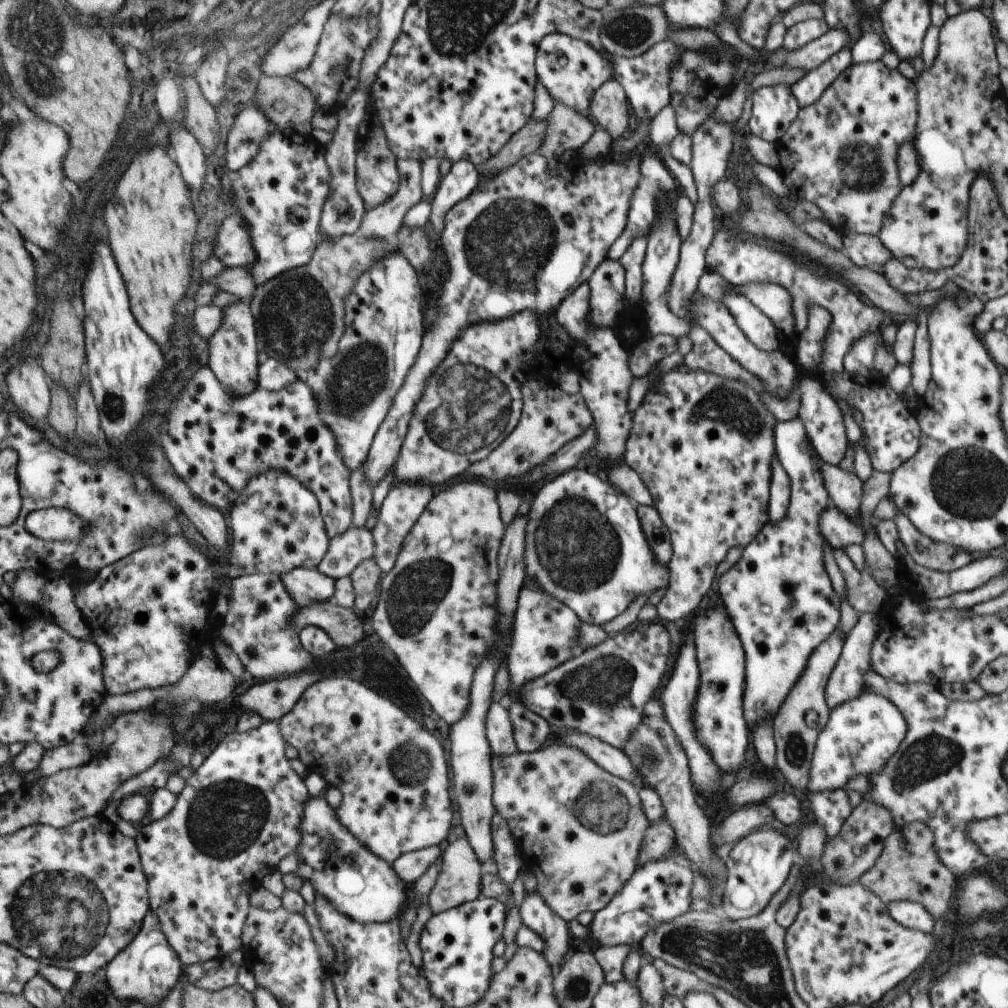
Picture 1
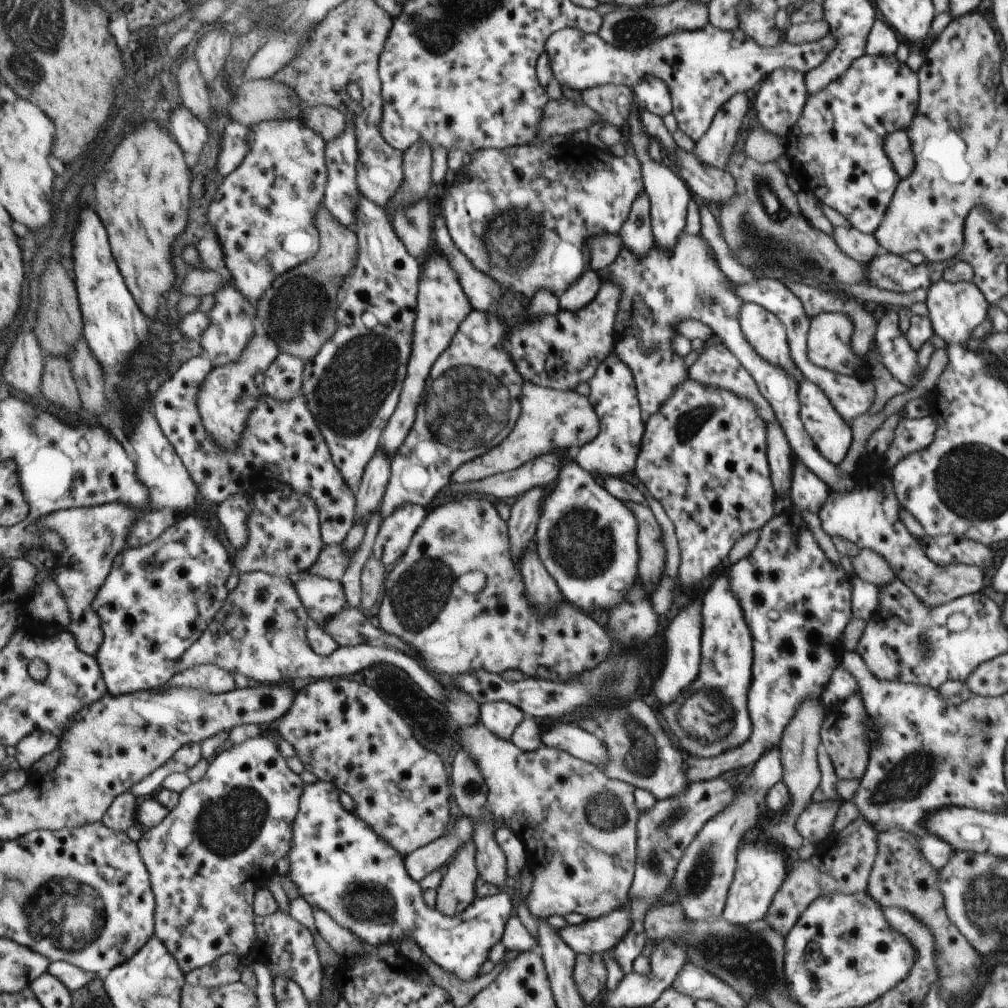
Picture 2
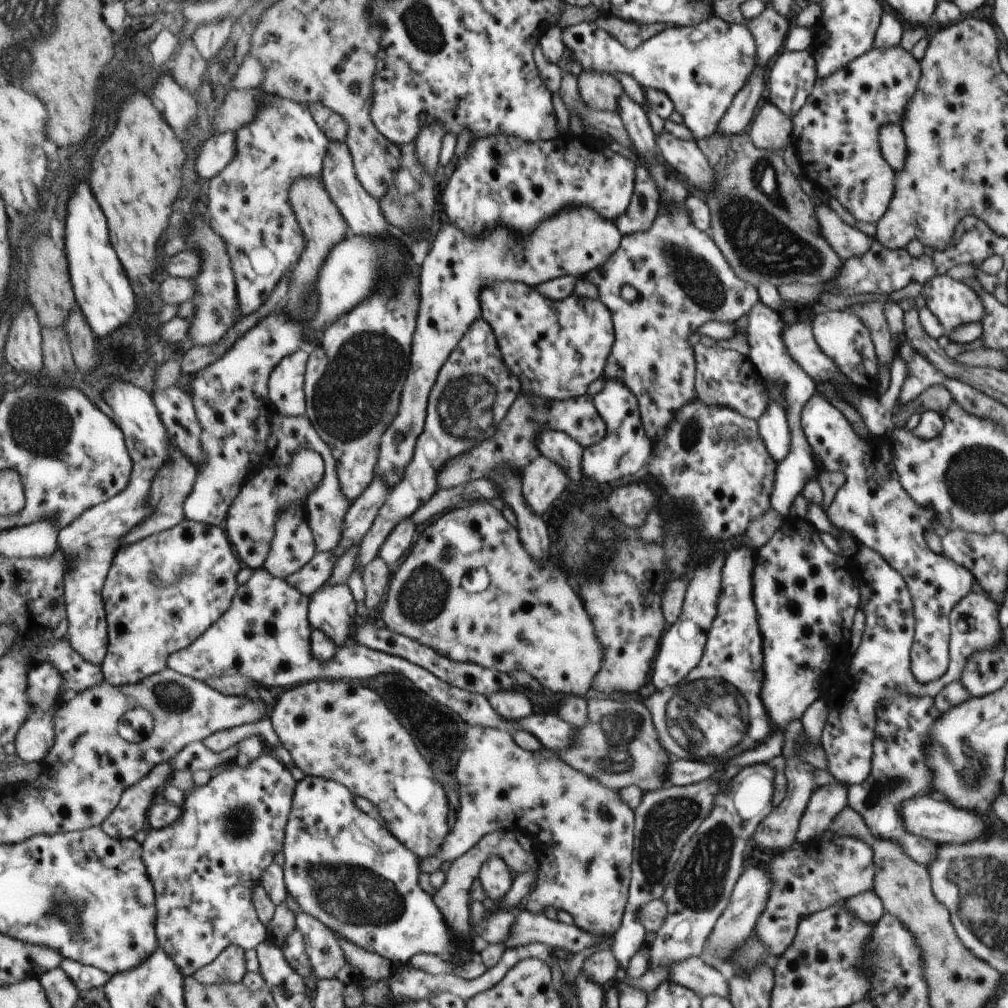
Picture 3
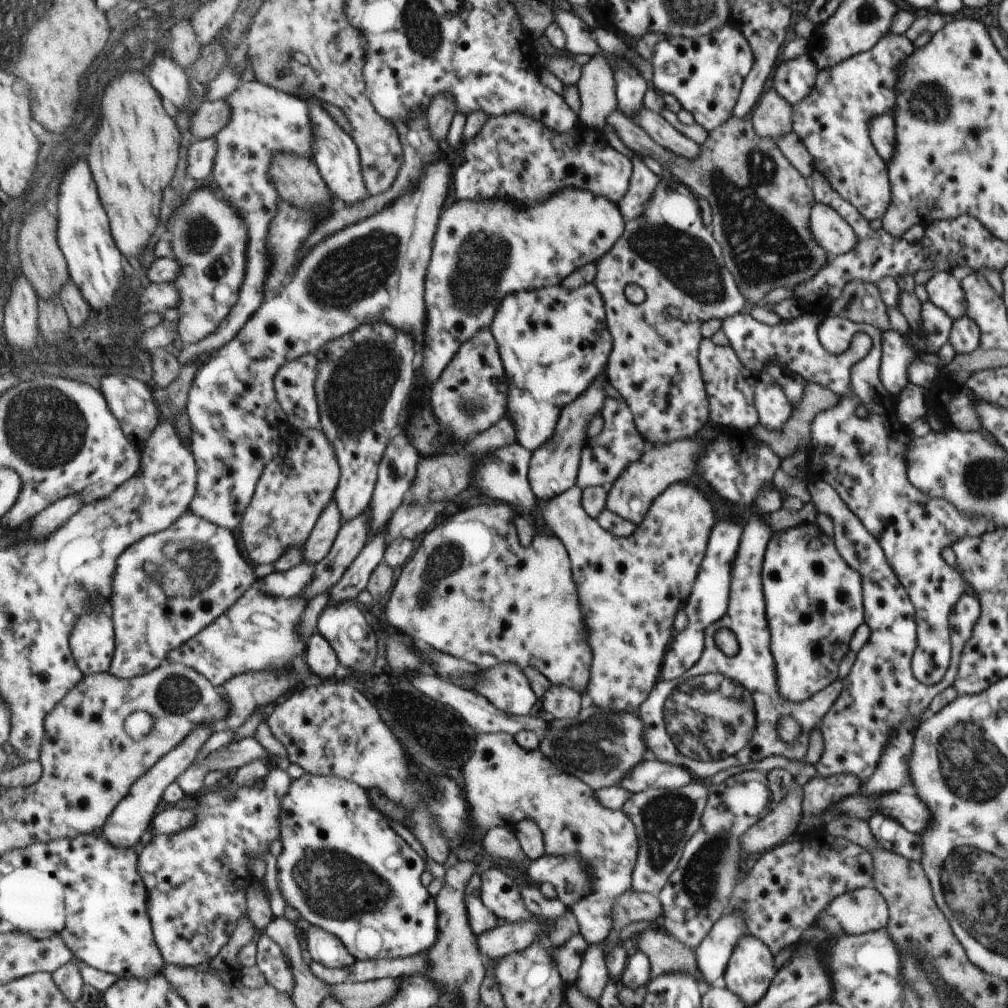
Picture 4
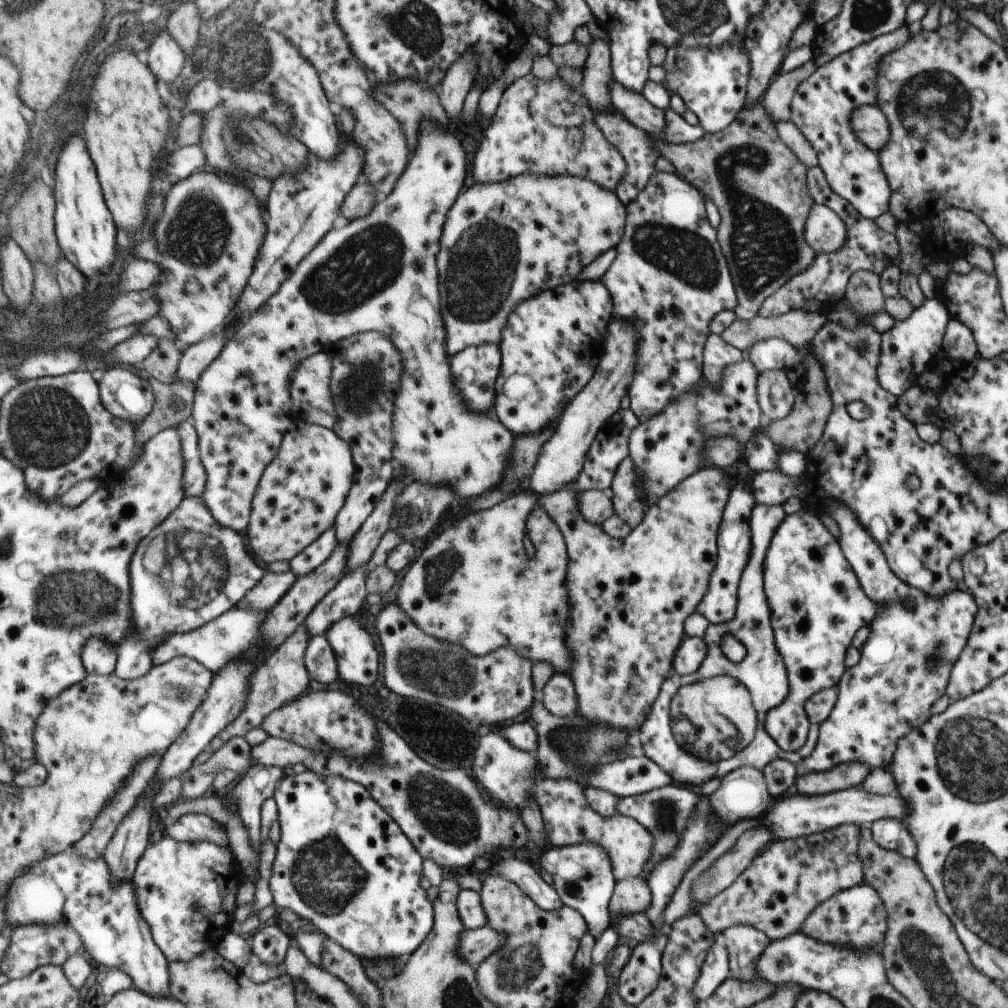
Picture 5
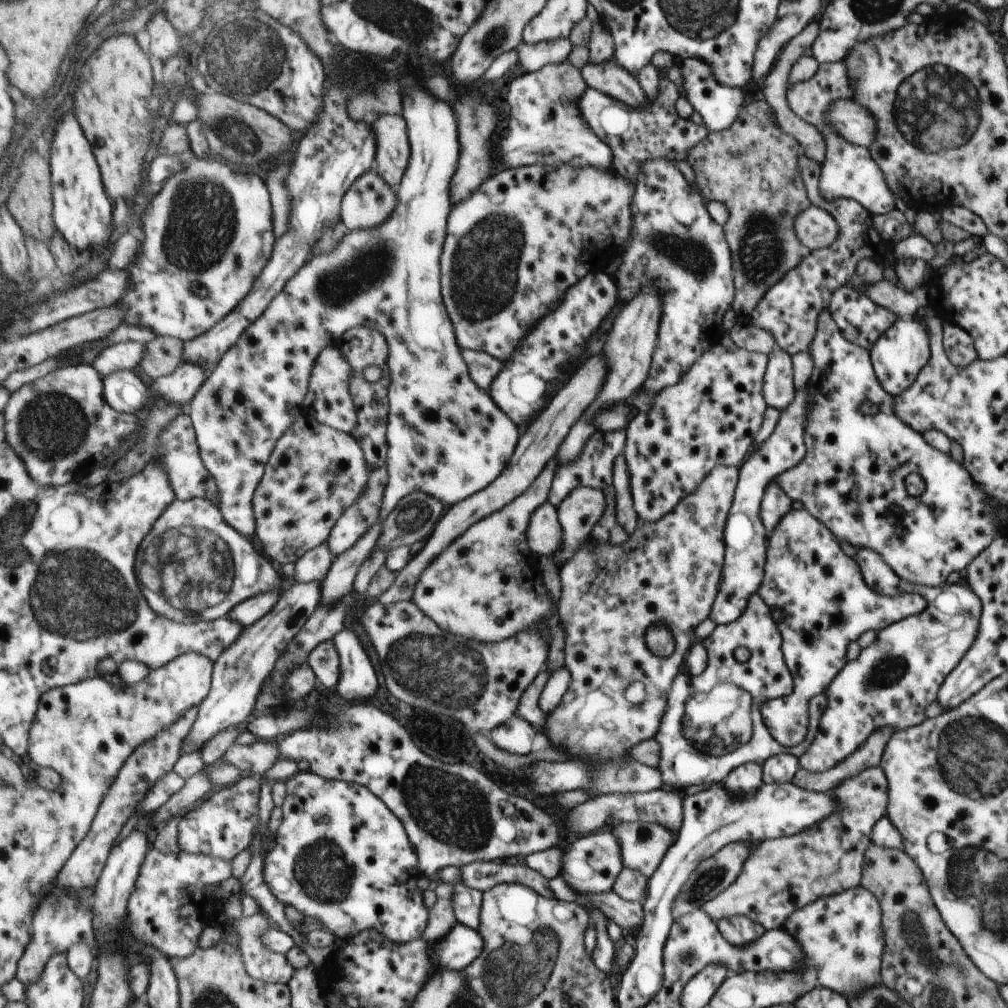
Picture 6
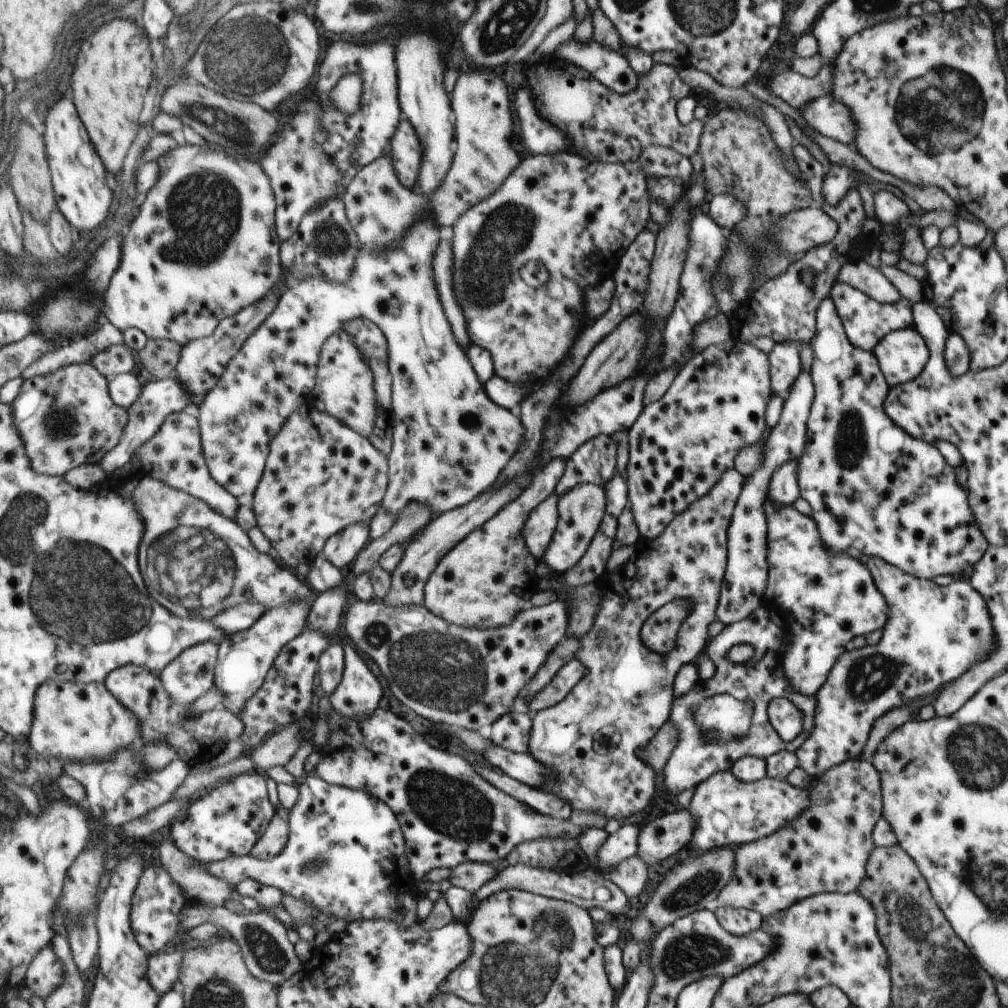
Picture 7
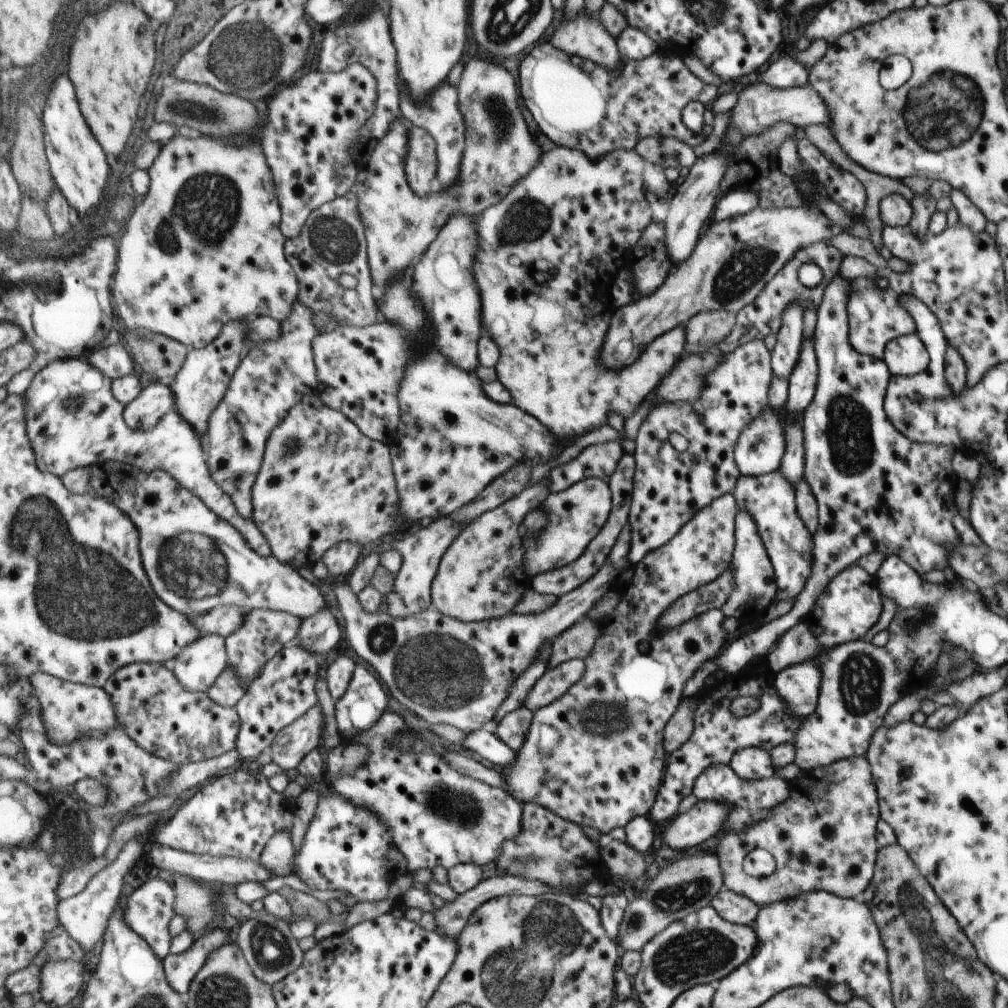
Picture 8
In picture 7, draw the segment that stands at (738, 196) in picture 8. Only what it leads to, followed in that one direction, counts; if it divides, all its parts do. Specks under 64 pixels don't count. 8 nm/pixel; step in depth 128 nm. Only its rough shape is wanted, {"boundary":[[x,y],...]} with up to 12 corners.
{"boundary":[[730,192],[708,200],[708,214],[726,231],[746,218]]}

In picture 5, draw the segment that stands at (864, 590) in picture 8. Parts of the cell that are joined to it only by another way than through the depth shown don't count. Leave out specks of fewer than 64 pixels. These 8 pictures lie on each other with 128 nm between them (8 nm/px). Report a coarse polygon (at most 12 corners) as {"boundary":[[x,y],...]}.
{"boundary":[[788,510],[764,584],[789,697],[765,728],[807,740],[804,704],[837,686],[877,618],[839,542]]}

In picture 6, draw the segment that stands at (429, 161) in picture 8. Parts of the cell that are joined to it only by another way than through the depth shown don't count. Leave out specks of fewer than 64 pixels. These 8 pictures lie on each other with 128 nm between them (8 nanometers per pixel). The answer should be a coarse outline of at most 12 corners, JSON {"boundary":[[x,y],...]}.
{"boundary":[[375,115],[374,169],[397,191],[412,158],[408,123]]}

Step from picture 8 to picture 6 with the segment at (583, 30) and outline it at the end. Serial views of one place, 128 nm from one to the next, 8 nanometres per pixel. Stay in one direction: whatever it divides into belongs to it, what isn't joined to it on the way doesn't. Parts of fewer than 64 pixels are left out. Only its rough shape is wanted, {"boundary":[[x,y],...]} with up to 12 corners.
{"boundary":[[616,60],[580,68],[588,86],[626,106],[648,106],[636,76]]}

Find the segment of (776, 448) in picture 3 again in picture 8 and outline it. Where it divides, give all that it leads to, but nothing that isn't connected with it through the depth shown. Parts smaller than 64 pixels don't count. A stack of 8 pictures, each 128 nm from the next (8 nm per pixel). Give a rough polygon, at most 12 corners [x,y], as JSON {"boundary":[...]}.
{"boundary":[[804,308],[783,312],[771,351],[773,376],[788,379],[802,348]]}

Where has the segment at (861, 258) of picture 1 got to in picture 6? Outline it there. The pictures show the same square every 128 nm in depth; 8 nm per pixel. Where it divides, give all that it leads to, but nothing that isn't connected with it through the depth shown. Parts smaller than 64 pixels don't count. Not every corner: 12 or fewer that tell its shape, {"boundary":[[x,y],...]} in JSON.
{"boundary":[[812,204],[797,217],[796,231],[811,251],[840,236],[829,211]]}

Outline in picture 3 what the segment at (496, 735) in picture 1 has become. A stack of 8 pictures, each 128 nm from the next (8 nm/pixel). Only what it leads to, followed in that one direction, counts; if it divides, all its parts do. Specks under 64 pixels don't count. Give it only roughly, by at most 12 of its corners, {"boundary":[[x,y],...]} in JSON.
{"boundary":[[512,688],[491,693],[490,707],[504,720],[532,714],[526,692]]}

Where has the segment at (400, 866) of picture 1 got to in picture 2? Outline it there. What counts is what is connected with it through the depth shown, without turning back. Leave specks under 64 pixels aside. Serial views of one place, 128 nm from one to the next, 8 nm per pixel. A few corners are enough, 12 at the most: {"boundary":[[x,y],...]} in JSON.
{"boundary":[[462,816],[449,834],[404,856],[422,882],[467,841],[473,823]]}

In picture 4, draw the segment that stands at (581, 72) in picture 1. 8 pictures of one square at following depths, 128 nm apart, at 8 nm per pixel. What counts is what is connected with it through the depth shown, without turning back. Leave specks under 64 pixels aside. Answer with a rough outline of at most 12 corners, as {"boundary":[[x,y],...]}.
{"boundary":[[731,23],[664,37],[652,88],[708,132],[733,116],[752,64]]}

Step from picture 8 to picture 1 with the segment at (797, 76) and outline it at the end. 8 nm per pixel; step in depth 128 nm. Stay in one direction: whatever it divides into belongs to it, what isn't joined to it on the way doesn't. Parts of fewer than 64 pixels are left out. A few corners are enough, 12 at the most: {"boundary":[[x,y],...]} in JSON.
{"boundary":[[852,64],[775,146],[790,197],[881,234],[913,80]]}

